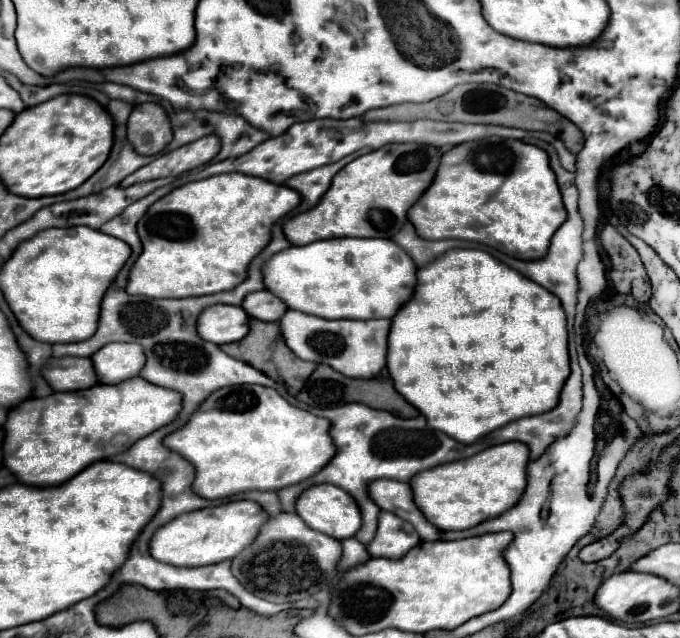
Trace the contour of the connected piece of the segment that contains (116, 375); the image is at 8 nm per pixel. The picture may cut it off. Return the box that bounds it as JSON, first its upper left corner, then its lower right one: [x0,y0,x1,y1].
[90,342,144,384]

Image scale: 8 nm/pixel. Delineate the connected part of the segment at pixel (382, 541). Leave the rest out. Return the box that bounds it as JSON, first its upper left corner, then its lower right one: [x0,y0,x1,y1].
[366,512,420,558]

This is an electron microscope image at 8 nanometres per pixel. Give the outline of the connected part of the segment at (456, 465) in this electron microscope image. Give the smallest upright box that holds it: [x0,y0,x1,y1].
[410,442,528,530]

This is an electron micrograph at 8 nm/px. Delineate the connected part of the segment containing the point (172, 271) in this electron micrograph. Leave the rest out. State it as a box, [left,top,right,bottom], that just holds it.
[126,174,298,298]

